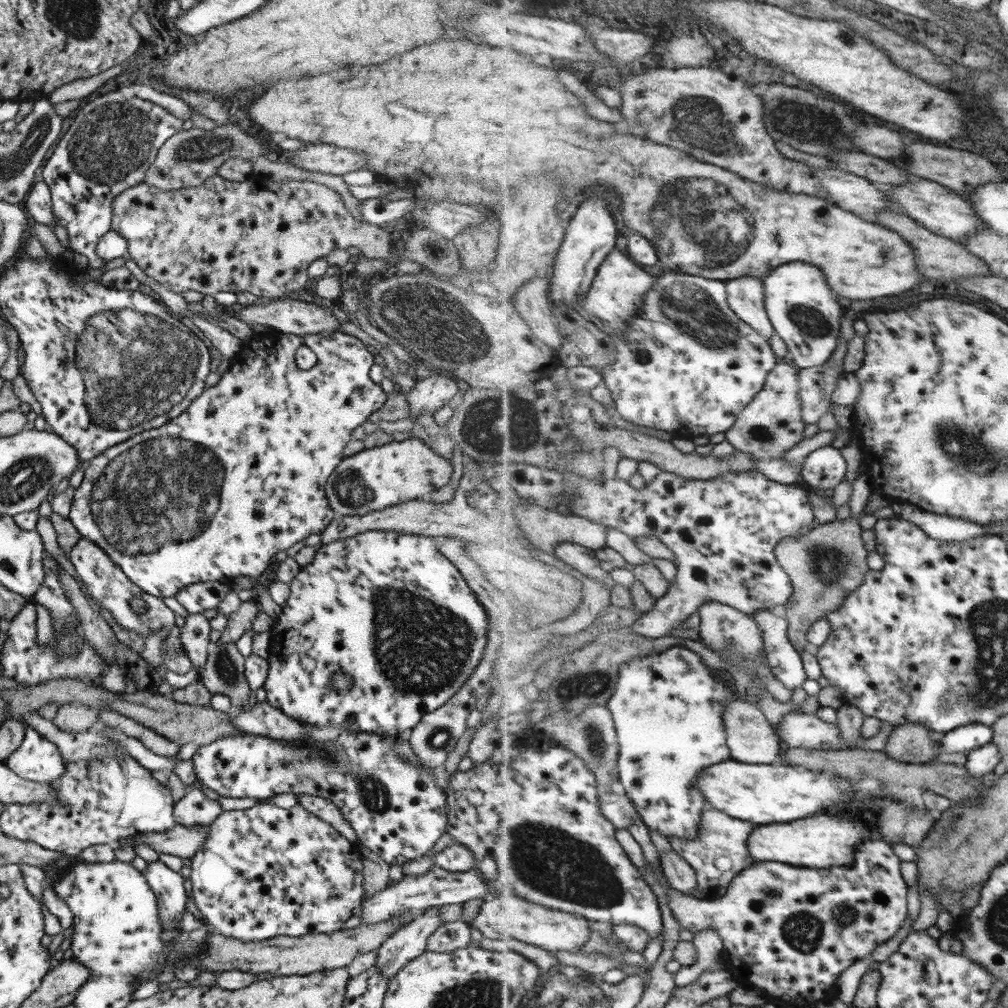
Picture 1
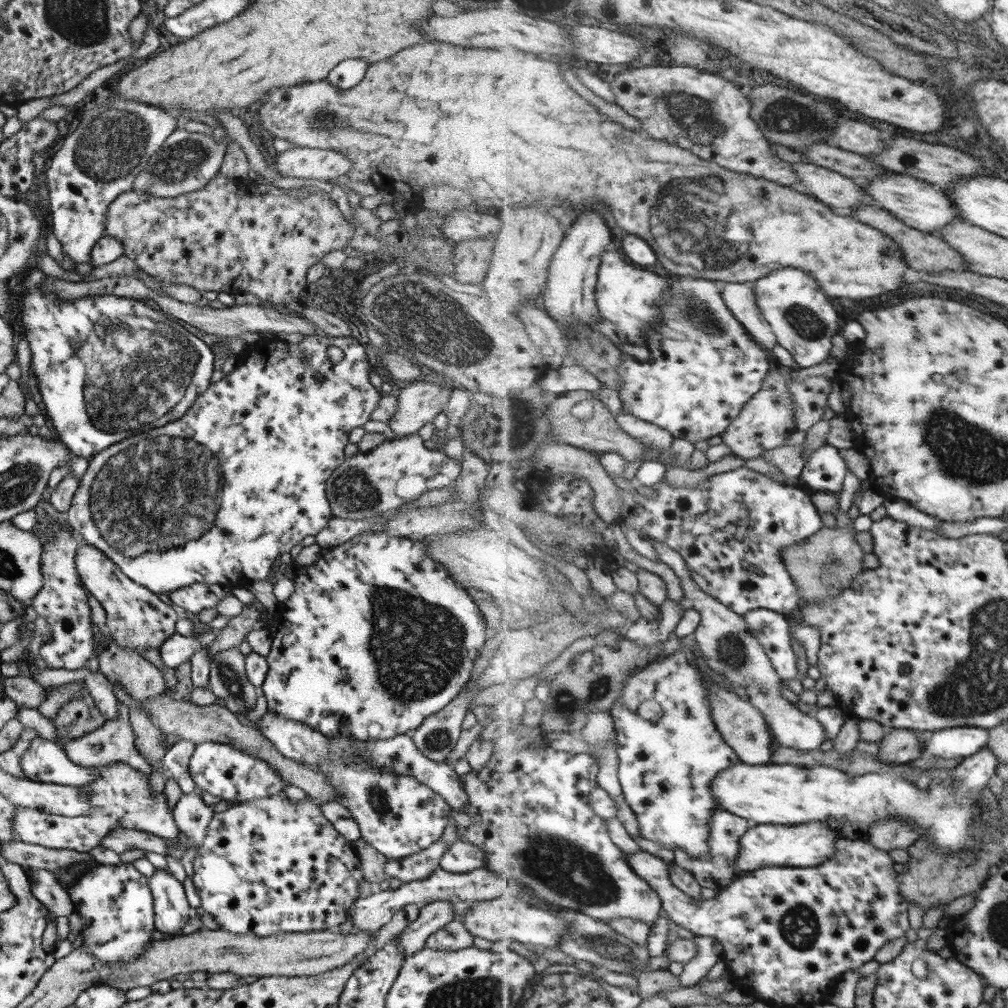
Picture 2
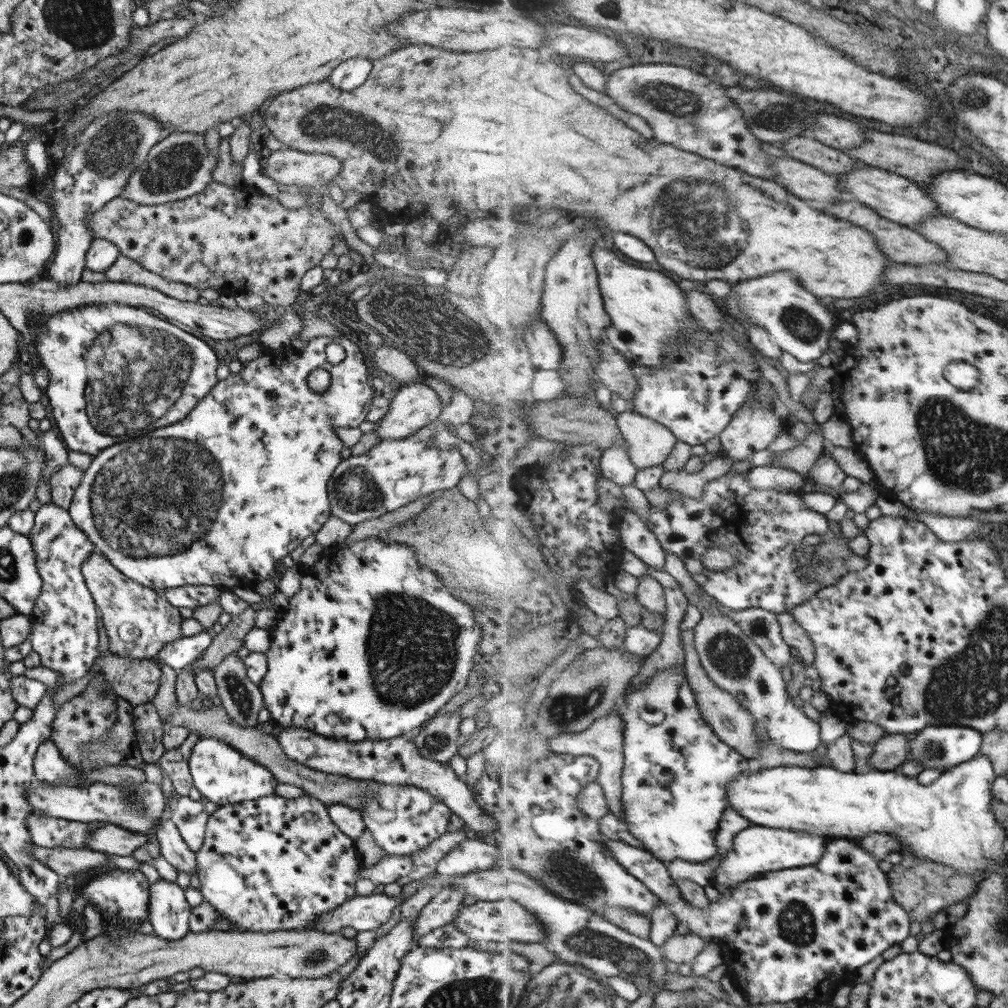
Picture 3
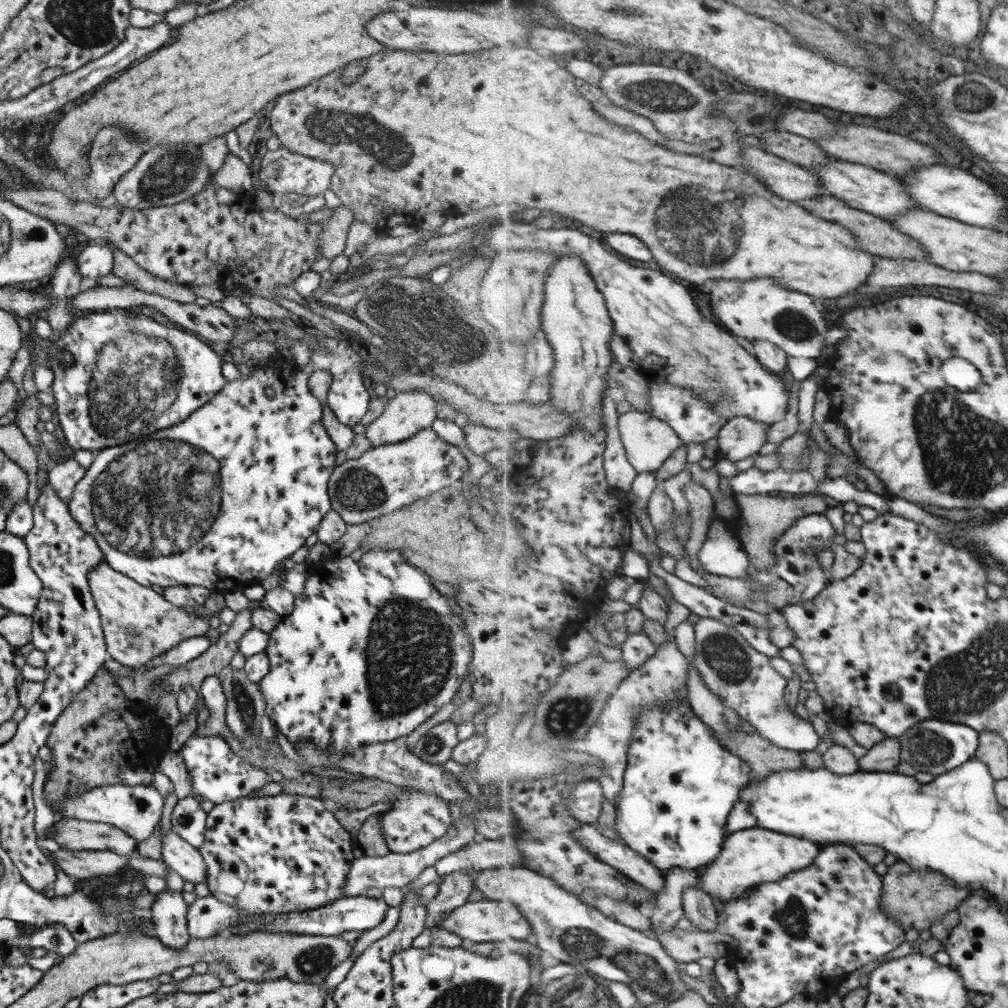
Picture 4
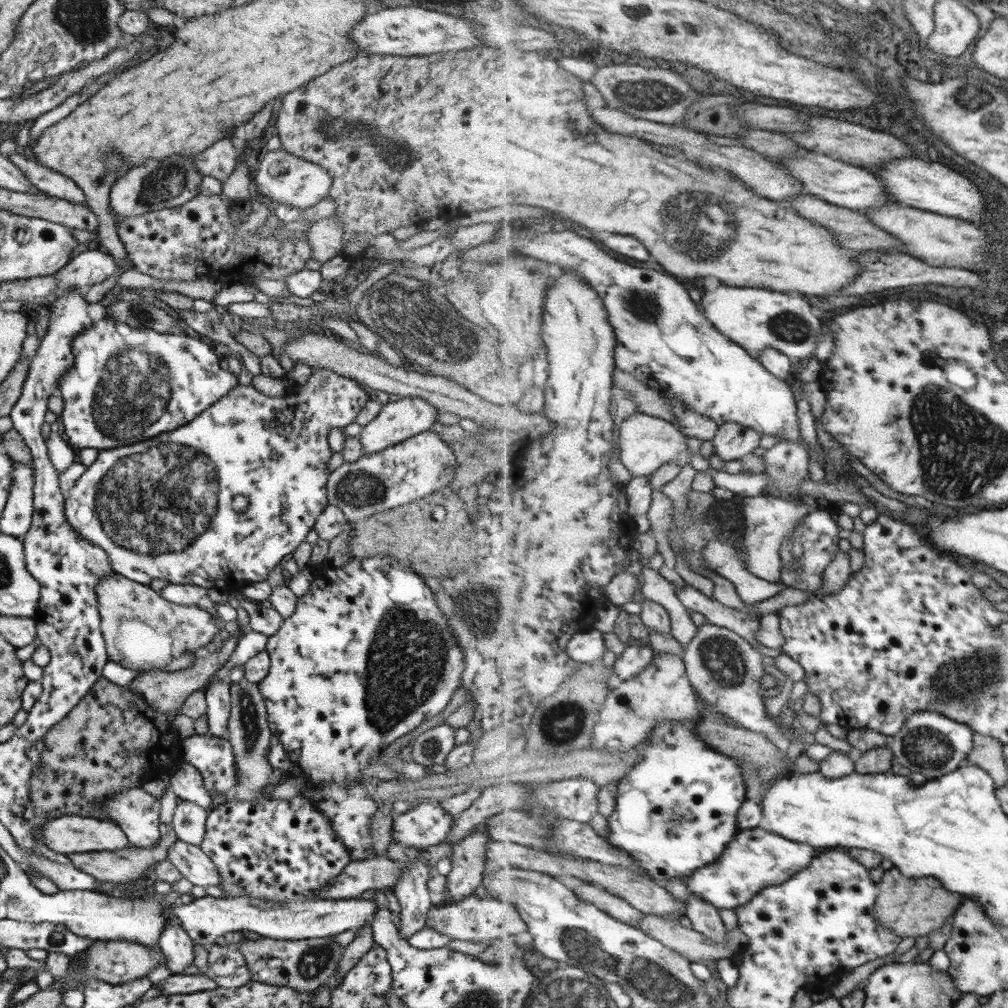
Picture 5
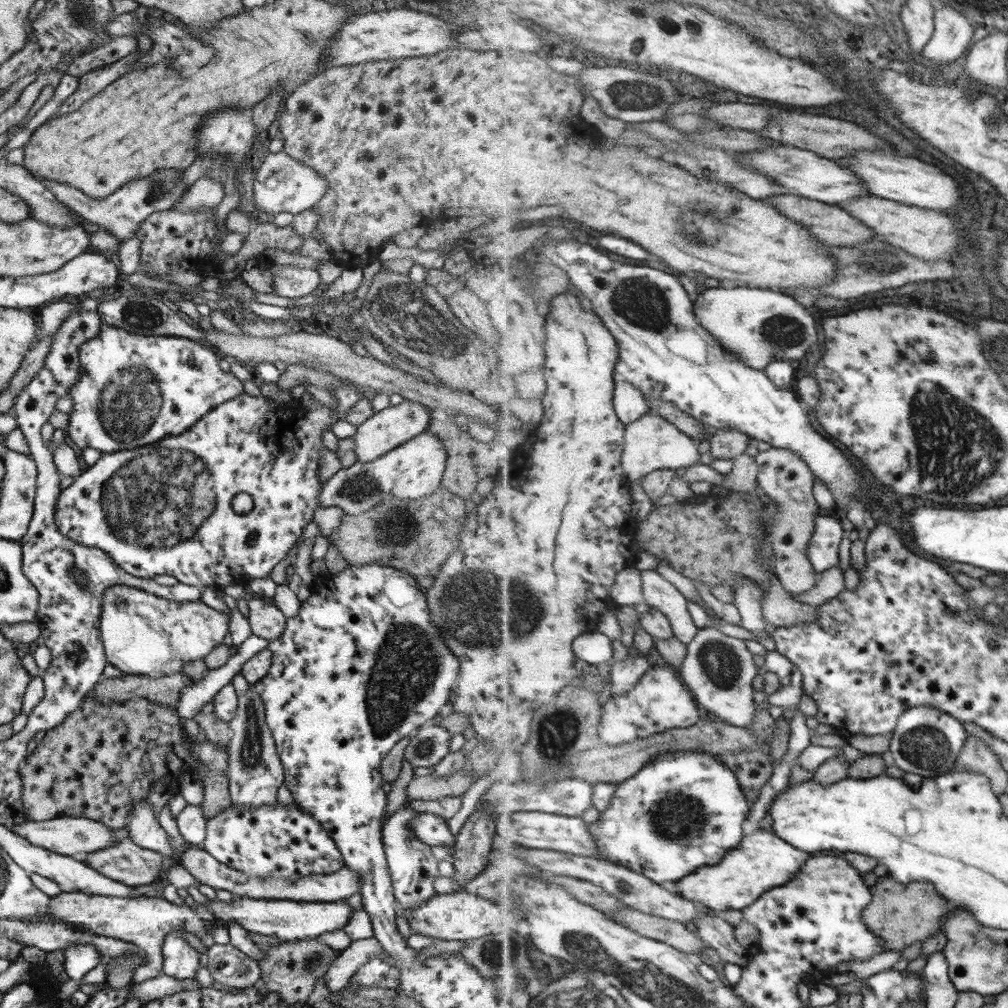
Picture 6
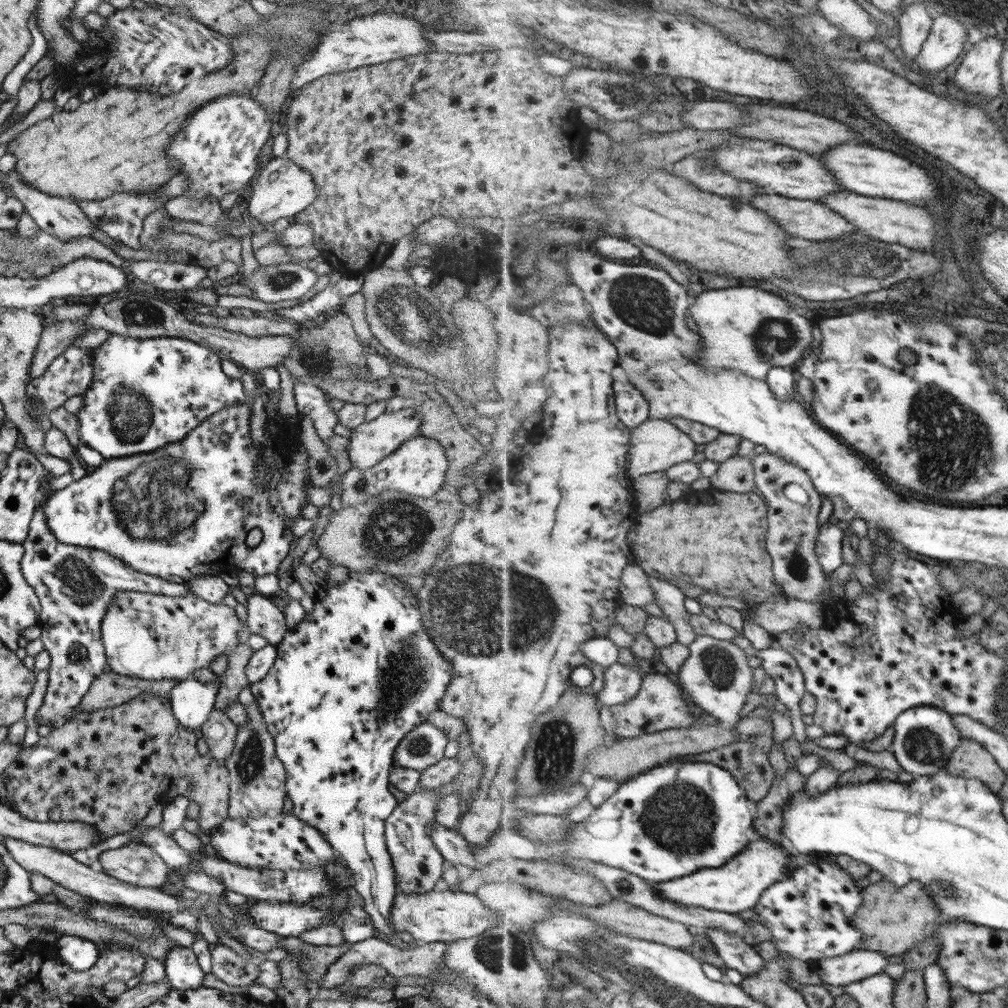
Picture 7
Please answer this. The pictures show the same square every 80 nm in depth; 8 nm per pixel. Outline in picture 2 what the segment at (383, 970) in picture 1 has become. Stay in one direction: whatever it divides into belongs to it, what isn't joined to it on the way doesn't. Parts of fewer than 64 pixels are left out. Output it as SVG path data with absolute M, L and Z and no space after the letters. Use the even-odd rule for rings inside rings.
M435 900L435 903L424 905L419 909L417 918L406 925L397 936L397 947L401 949L403 958L423 949L425 940L433 932L454 919L451 906L453 904L449 903L449 900Z

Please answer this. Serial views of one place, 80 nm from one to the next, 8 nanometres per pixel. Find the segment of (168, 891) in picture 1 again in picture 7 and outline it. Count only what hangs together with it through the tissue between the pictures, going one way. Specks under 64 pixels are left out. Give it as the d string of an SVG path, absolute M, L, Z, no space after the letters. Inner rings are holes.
M179 945L169 950L169 956L161 960L165 977L172 989L197 990L203 988L204 973L200 970L191 948Z

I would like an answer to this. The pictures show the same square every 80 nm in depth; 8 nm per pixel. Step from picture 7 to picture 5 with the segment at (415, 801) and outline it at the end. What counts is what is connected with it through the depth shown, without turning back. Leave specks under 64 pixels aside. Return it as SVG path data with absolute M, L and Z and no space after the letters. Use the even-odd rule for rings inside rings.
M392 838L383 855L389 857L391 860L399 861L404 866L404 871L400 874L400 879L389 890L396 896L399 908L401 908L399 910L400 922L396 925L397 935L399 935L399 939L407 941L411 935L423 929L425 913L432 906L430 894L427 891L427 887L425 887L425 882L431 877L427 869L427 855L422 854L419 848L412 848L412 846L405 848L396 840L392 840Z

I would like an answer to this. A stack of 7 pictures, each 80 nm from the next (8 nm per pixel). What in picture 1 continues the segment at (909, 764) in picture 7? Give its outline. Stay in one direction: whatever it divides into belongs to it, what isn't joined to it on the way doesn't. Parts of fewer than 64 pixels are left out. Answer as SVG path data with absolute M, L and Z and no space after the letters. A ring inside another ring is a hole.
M972 723L960 726L960 728L947 732L942 738L942 752L970 754L976 748L991 743L993 737L993 727L988 724Z

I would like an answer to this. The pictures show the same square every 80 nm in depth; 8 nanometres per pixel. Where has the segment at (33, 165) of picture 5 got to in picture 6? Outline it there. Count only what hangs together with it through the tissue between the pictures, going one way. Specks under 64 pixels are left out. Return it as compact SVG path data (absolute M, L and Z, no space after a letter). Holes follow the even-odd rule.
M157 169L156 173L148 174L148 177L133 179L131 182L121 185L102 200L88 197L71 185L59 181L43 179L40 183L73 213L80 214L86 222L103 228L106 233L122 243L135 237L140 222L151 213L171 209L178 200L182 200L186 191L186 186L182 183L182 174L184 174L184 169Z

